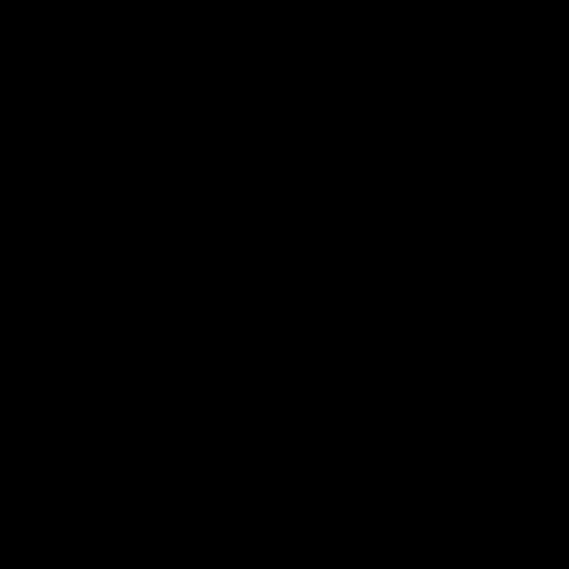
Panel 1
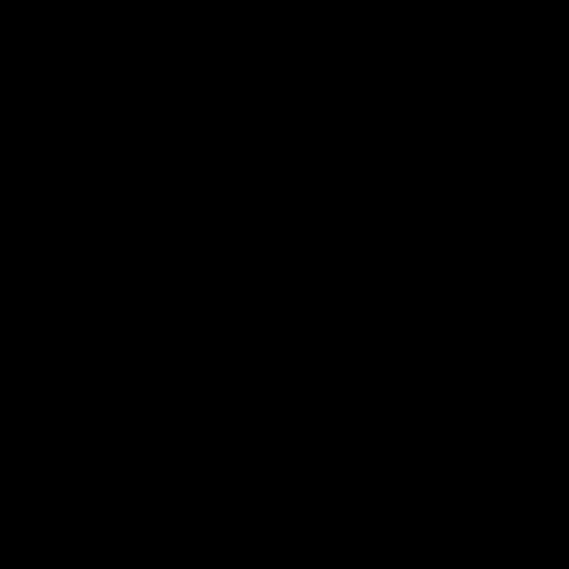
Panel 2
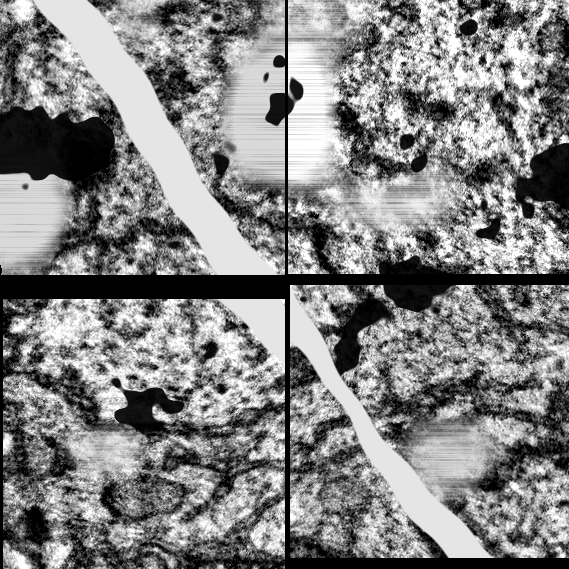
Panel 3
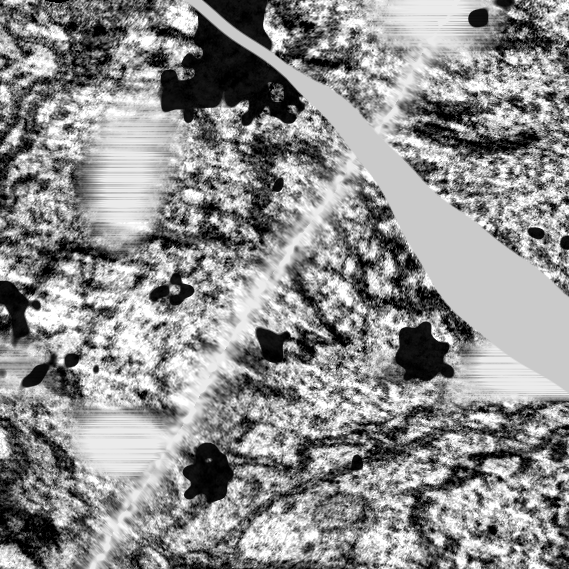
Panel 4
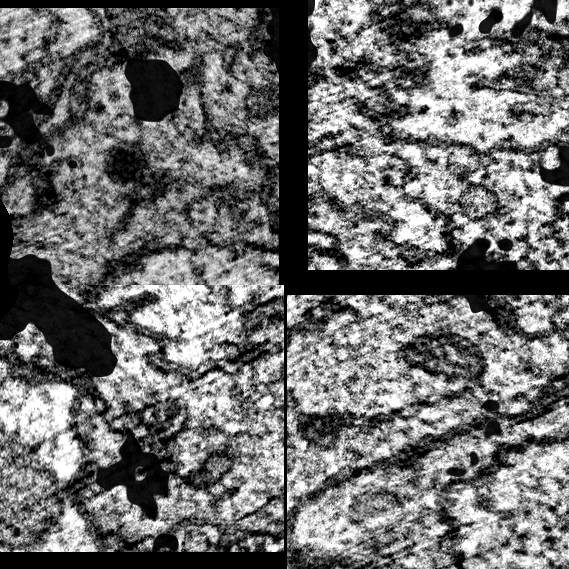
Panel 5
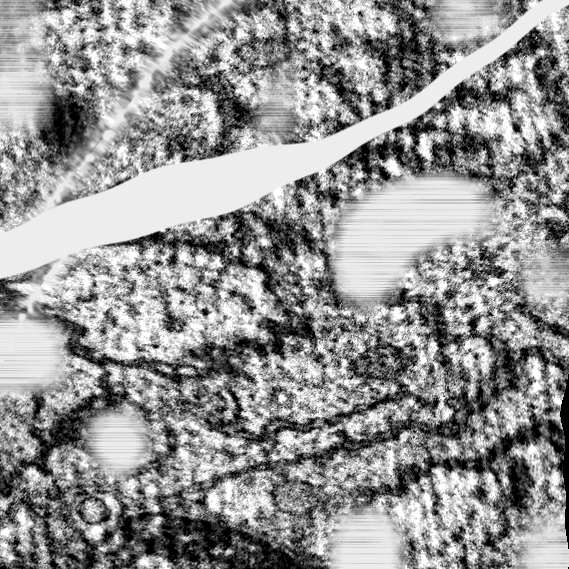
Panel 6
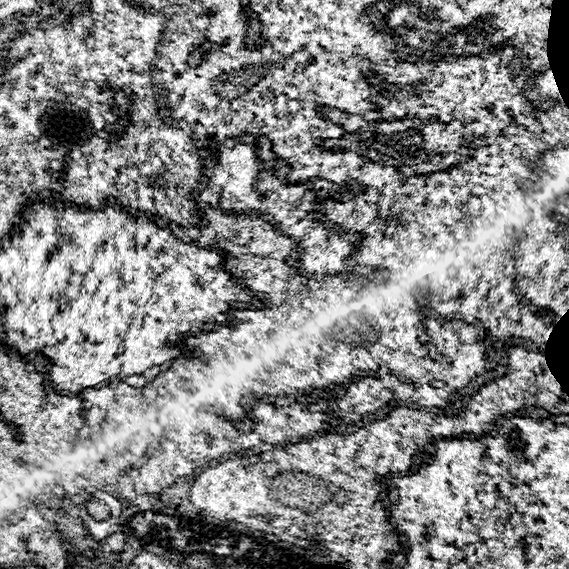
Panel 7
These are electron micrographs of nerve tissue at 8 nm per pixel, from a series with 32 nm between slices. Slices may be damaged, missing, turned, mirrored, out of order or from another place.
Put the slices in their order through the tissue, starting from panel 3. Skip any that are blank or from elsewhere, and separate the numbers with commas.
3, 4, 7, 6, 5

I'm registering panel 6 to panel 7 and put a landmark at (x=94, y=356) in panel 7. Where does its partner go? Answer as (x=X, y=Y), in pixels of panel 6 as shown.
(x=122, y=338)

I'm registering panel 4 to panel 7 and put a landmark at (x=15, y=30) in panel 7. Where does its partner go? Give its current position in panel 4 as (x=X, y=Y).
(x=40, y=96)

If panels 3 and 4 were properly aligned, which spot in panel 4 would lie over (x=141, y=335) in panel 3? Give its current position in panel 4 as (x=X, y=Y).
(x=120, y=309)

